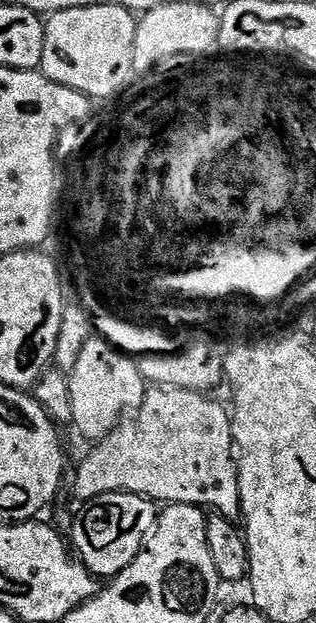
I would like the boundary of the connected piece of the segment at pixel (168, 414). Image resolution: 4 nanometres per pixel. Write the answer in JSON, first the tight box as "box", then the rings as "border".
{"box":[73,387,241,520],"border":[[[153,387],[150,388],[144,397],[144,403],[136,410],[133,416],[124,418],[120,424],[116,426],[103,440],[96,442],[92,449],[81,461],[77,473],[75,475],[75,483],[73,485],[74,495],[81,500],[81,503],[88,503],[97,497],[101,497],[107,493],[133,493],[146,497],[149,500],[166,504],[177,505],[193,505],[197,508],[210,507],[214,505],[214,509],[222,517],[229,520],[238,520],[241,514],[241,492],[239,491],[238,471],[240,469],[239,459],[236,452],[236,441],[233,440],[233,425],[230,412],[222,402],[213,399],[212,396],[204,392],[191,391],[185,389]]]}

